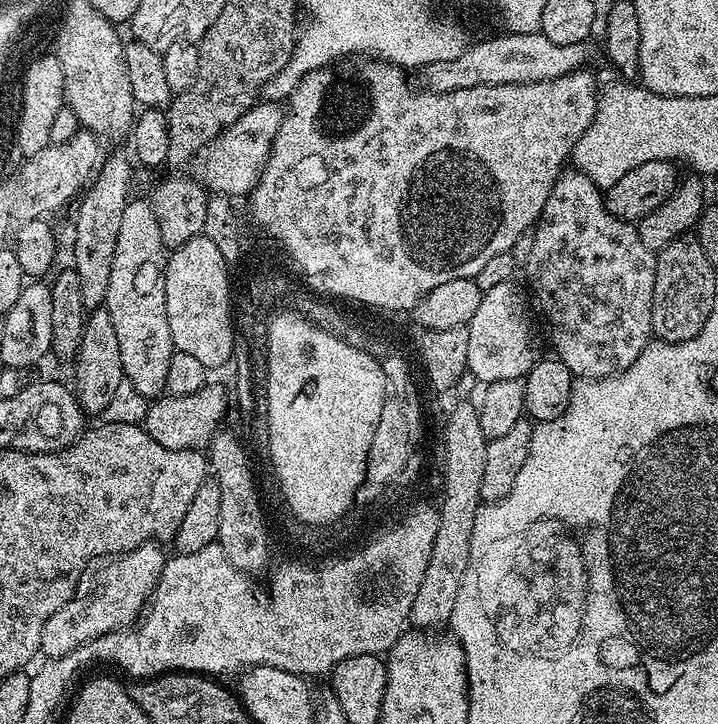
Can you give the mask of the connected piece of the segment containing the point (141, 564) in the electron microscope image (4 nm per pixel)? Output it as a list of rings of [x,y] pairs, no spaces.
[[[156,542],[143,544],[122,553],[121,556],[97,563],[93,572],[85,571],[79,577],[76,590],[70,599],[61,608],[54,610],[46,626],[42,626],[40,652],[48,658],[65,656],[70,654],[70,650],[102,634],[110,634],[117,628],[135,625],[151,601],[164,569],[166,553],[160,548],[163,547]]]

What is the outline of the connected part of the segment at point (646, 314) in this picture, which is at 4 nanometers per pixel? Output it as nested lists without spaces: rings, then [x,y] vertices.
[[[577,170],[568,171],[561,171],[554,190],[550,190],[550,198],[546,198],[546,206],[530,236],[532,245],[528,248],[528,261],[525,264],[523,261],[522,272],[528,275],[526,288],[535,307],[536,304],[540,307],[548,323],[555,359],[561,360],[573,377],[601,380],[625,372],[653,339],[656,252],[642,242],[635,223],[610,214],[604,204],[604,192],[589,176]]]

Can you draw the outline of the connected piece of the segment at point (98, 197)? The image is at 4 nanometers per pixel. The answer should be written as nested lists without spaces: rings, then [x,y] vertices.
[[[116,152],[99,165],[94,179],[87,185],[86,191],[79,197],[80,205],[76,208],[76,237],[72,240],[71,263],[82,282],[82,302],[85,309],[101,307],[106,298],[106,286],[110,286],[110,266],[114,262],[114,246],[118,246],[118,230],[122,230],[122,210],[126,210],[130,199],[128,187],[132,184],[132,168],[134,164],[127,155]]]

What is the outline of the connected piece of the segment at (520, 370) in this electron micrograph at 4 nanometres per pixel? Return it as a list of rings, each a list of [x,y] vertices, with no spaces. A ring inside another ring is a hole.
[[[507,280],[499,286],[493,286],[482,293],[478,302],[478,310],[474,310],[474,318],[467,324],[470,347],[466,349],[468,372],[480,379],[481,385],[490,382],[502,382],[506,378],[522,378],[535,366],[538,359],[536,353],[536,328],[532,325],[532,316],[528,313],[530,300],[525,289],[516,285],[516,282]]]

